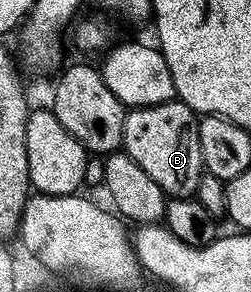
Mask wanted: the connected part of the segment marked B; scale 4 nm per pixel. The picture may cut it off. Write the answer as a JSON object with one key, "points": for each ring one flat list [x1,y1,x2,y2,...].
{"points":[[178,100,128,109,122,149,137,160,137,164,157,180,163,193,172,199,190,199,205,173,199,143,199,118,195,111]]}

